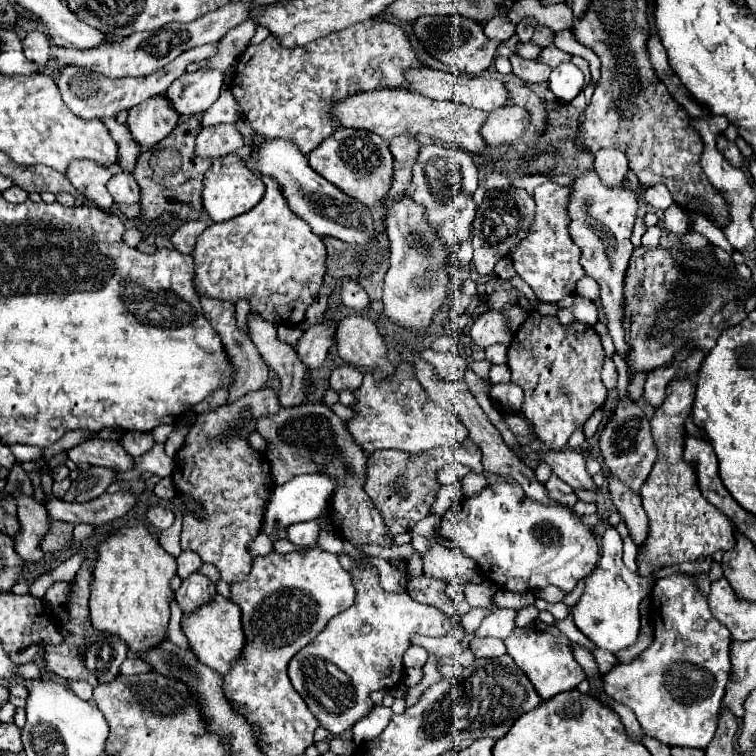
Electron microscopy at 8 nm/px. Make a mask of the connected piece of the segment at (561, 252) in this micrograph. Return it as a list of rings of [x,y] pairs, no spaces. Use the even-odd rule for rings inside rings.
[[[548,181],[534,191],[536,199],[536,221],[530,229],[530,235],[518,243],[518,247],[512,253],[512,263],[516,273],[532,287],[536,297],[542,297],[546,303],[558,303],[566,295],[576,291],[576,283],[586,275],[584,267],[580,265],[582,251],[572,241],[568,225],[568,203],[570,203],[572,187],[558,185],[554,181]]]

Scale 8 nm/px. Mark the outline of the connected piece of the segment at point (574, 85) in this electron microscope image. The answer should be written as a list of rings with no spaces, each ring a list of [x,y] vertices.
[[[570,61],[560,63],[556,69],[552,69],[548,87],[560,101],[570,103],[584,87],[584,73]]]

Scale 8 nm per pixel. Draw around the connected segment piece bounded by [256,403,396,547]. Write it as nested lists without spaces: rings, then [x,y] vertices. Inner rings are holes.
[[[304,403],[300,407],[286,407],[274,417],[256,423],[256,431],[266,439],[266,457],[270,461],[272,479],[276,485],[286,483],[286,477],[296,477],[302,473],[322,473],[336,479],[336,489],[330,497],[330,511],[340,515],[340,523],[334,533],[346,539],[354,547],[380,545],[396,547],[394,537],[388,535],[388,527],[382,515],[370,503],[364,489],[366,479],[366,455],[364,449],[350,435],[346,421],[342,421],[324,403]]]

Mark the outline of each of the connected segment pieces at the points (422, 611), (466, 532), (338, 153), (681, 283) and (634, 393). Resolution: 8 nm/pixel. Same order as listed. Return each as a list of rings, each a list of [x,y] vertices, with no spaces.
[[[370,565],[352,573],[352,585],[356,589],[354,605],[330,619],[326,629],[320,635],[316,635],[316,639],[310,645],[302,647],[288,663],[288,677],[292,687],[306,701],[310,713],[318,719],[318,723],[332,735],[342,735],[344,731],[352,729],[356,721],[360,721],[364,715],[372,711],[372,691],[392,687],[402,679],[402,655],[410,647],[410,639],[414,635],[442,637],[454,629],[454,621],[440,609],[418,603],[408,593],[384,593],[378,585],[378,571]]]
[[[496,483],[478,495],[462,499],[442,517],[440,533],[454,541],[456,549],[474,559],[484,577],[504,591],[532,591],[556,585],[572,591],[578,579],[586,577],[600,559],[598,543],[566,507],[540,505],[526,497],[518,483]]]
[[[336,129],[328,139],[308,153],[308,163],[324,179],[334,183],[346,195],[360,199],[368,207],[380,201],[392,185],[392,153],[388,143],[366,129]]]
[[[636,247],[626,271],[626,339],[632,347],[628,365],[634,371],[652,371],[692,341],[698,349],[710,351],[724,329],[746,319],[742,297],[744,293],[734,285],[716,281],[710,275],[692,273],[688,277],[662,247],[652,251]]]
[[[638,373],[634,376],[634,379],[632,379],[631,383],[628,385],[627,393],[630,395],[630,397],[632,397],[632,399],[634,399],[634,401],[637,401],[643,395],[643,388],[646,378],[646,373]]]

